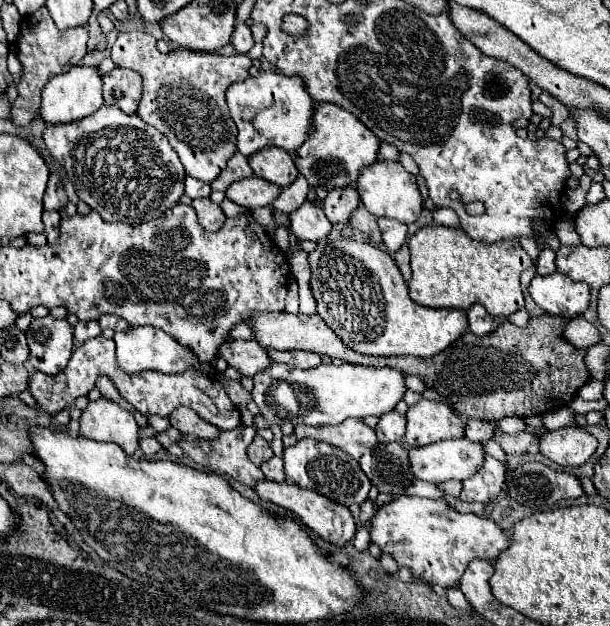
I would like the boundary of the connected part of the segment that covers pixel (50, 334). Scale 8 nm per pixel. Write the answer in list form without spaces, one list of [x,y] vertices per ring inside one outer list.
[[[52,315],[32,319],[26,339],[30,347],[30,365],[46,375],[62,371],[72,357],[74,337],[66,319],[54,319]]]

